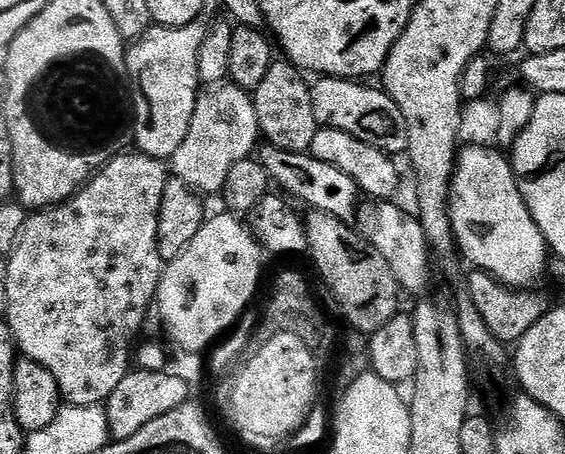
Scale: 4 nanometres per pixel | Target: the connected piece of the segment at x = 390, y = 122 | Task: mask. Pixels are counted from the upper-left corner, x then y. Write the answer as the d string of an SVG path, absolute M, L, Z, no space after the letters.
M322 76L312 82L311 107L315 107L315 119L318 126L335 131L347 131L347 135L355 135L355 139L363 143L371 143L371 147L390 155L404 154L409 148L407 119L403 119L403 111L399 111L395 99L391 99L384 88L372 89L369 83L362 83L357 79Z

